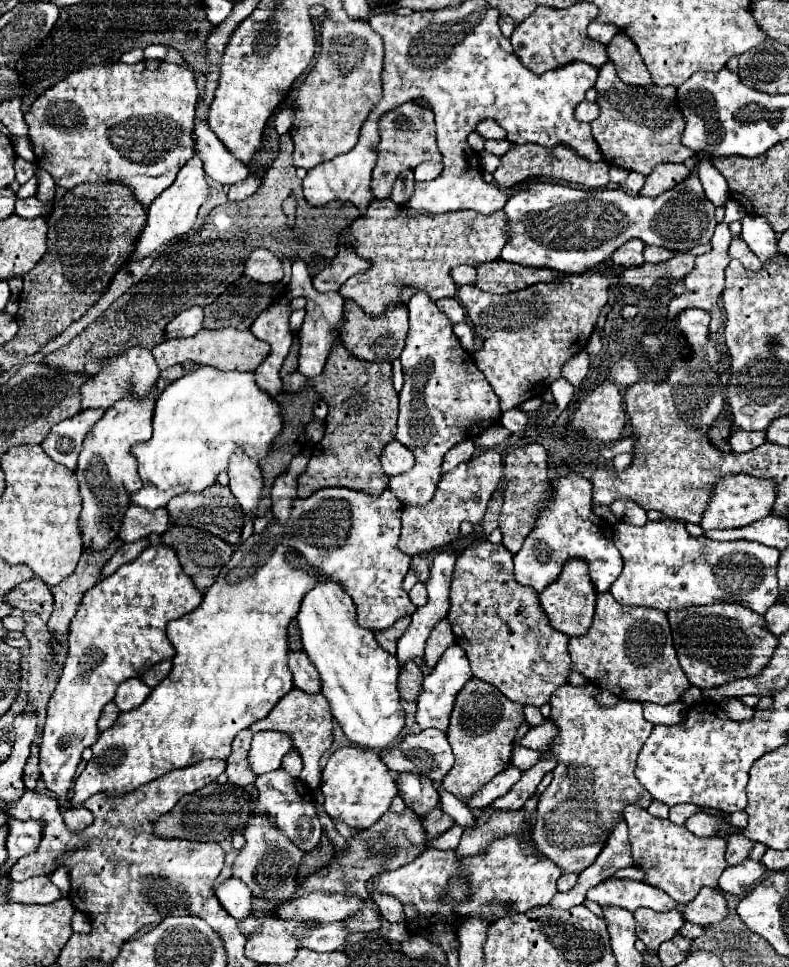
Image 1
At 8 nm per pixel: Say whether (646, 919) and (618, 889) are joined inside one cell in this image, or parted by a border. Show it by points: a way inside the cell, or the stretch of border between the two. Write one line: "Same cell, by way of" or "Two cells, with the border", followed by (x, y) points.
Two cells, with the border (633, 913), (635, 912), (635, 910), (638, 910), (642, 907), (651, 908), (651, 910), (654, 910), (655, 912), (668, 912), (679, 908)

